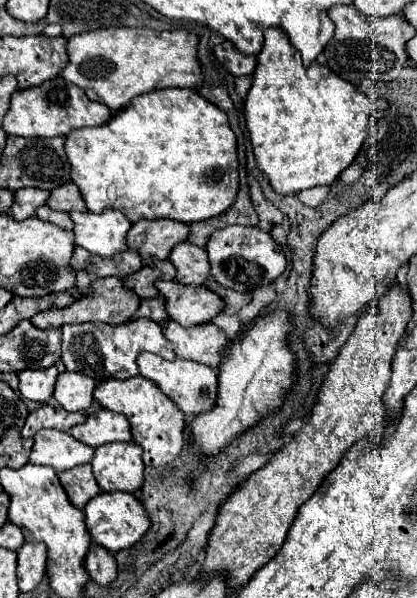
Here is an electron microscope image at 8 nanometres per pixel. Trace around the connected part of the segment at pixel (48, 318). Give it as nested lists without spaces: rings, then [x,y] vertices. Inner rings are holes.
[[[105,277],[105,279],[97,279],[93,283],[93,293],[75,301],[69,307],[63,309],[51,309],[51,311],[43,311],[35,317],[31,317],[31,323],[35,323],[35,327],[39,329],[49,329],[49,327],[57,327],[57,325],[65,325],[65,323],[87,323],[87,321],[101,321],[101,323],[109,323],[109,325],[121,325],[127,323],[133,313],[137,311],[141,299],[139,295],[135,295],[133,291],[127,291],[127,287],[123,287],[123,281],[117,277]]]

